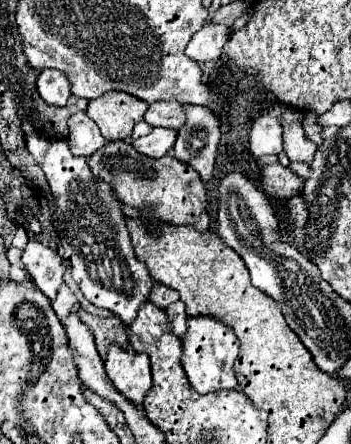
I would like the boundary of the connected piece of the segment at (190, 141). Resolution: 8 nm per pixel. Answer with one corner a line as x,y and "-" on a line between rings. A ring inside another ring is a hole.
187,106
185,112
187,122
177,132
173,152
177,160
193,166
207,182
213,174
217,146
221,138
219,120
205,106

